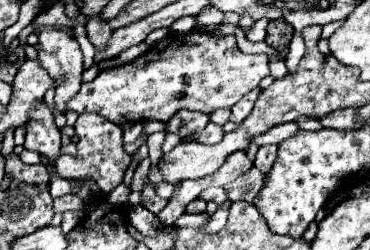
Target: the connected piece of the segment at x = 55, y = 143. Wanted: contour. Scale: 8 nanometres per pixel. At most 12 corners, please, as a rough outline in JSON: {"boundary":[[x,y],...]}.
{"boundary":[[39,103],[27,123],[23,147],[55,161],[61,131]]}

